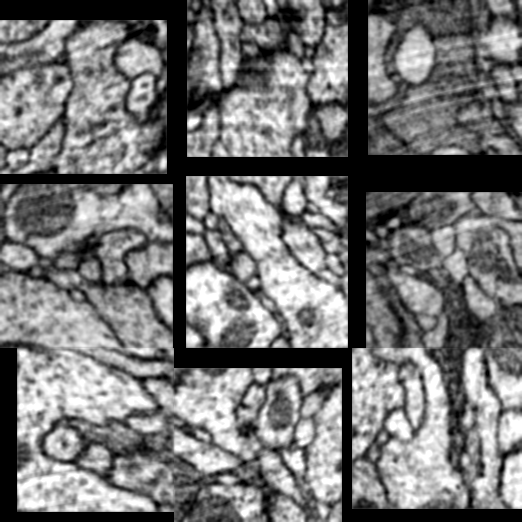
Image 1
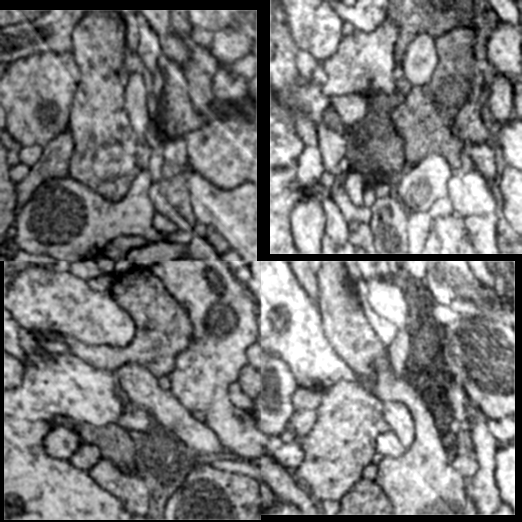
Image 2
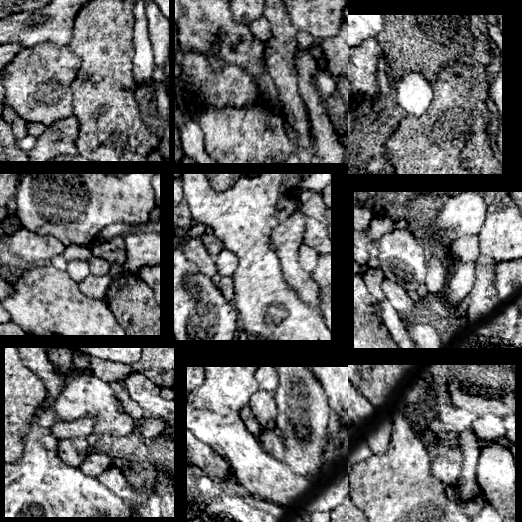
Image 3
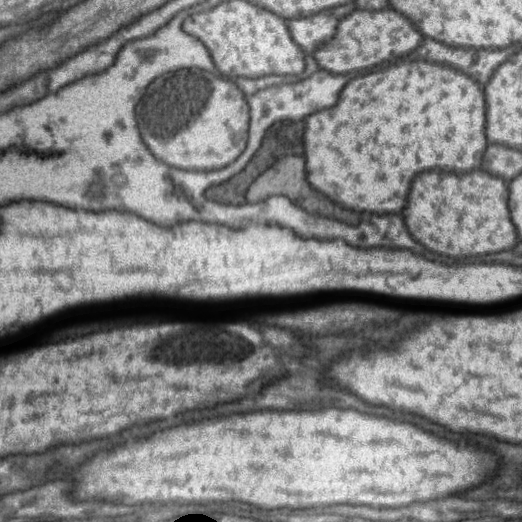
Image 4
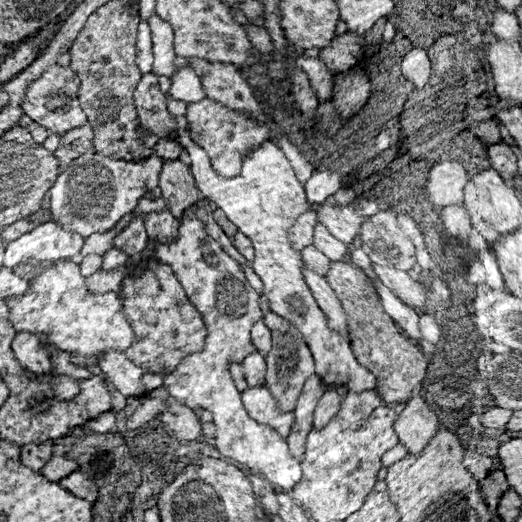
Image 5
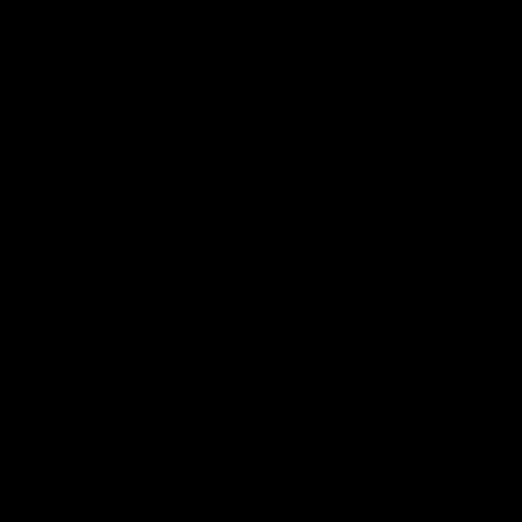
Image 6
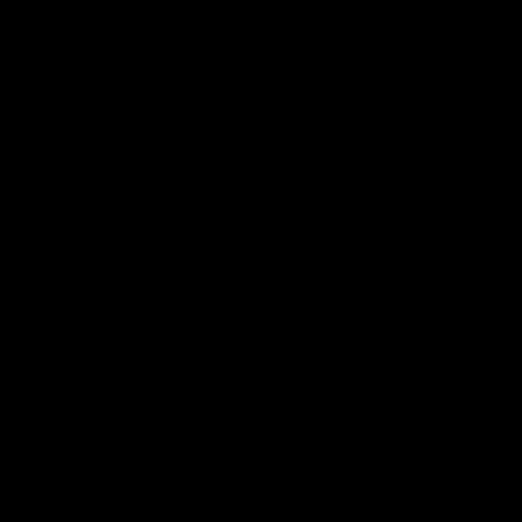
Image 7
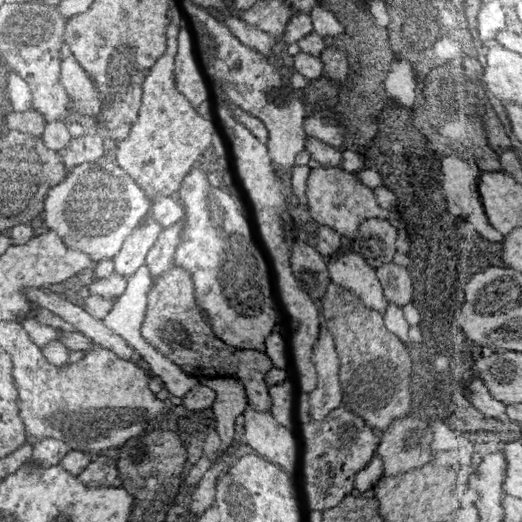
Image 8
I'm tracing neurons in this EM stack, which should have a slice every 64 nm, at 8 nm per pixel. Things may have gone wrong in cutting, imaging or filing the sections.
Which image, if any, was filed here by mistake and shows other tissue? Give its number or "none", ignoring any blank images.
4

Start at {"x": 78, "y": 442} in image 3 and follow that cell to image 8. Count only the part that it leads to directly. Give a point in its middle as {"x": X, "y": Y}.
{"x": 47, "y": 452}

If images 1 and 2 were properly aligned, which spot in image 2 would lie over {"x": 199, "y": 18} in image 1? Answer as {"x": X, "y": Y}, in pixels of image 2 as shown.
{"x": 163, "y": 64}

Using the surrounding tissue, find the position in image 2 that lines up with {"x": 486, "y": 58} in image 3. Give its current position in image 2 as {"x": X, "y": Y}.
{"x": 487, "y": 21}

